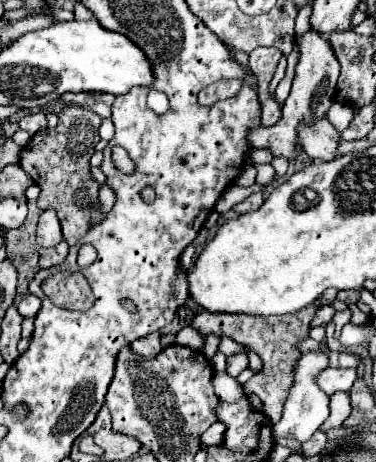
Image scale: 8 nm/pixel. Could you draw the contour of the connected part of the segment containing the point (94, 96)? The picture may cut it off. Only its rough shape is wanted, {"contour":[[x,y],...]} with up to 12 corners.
{"contour":[[66,92],[64,106],[90,108],[100,118],[110,118],[114,96],[104,92]]}

